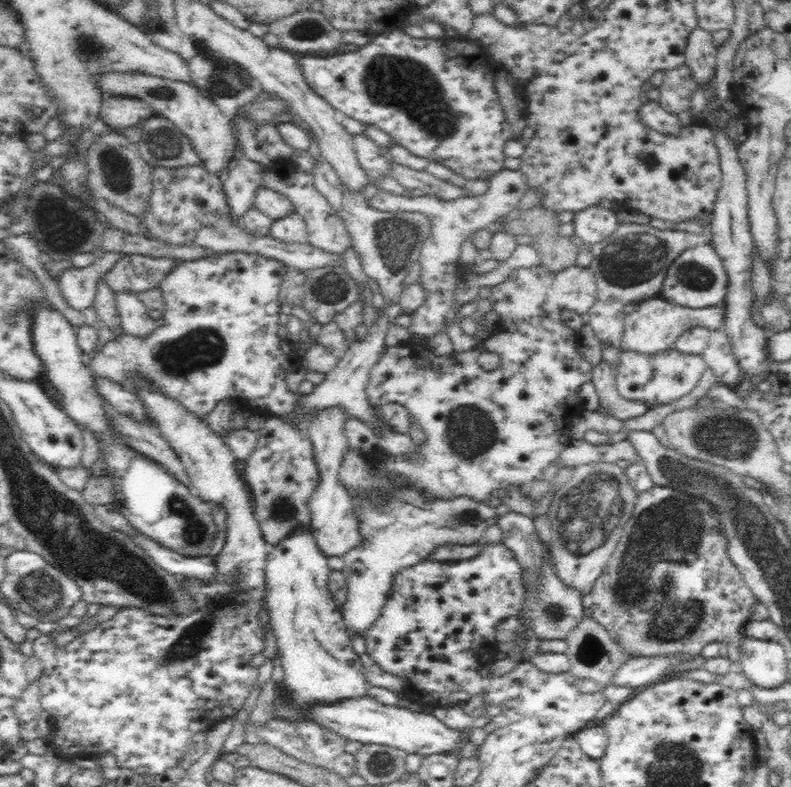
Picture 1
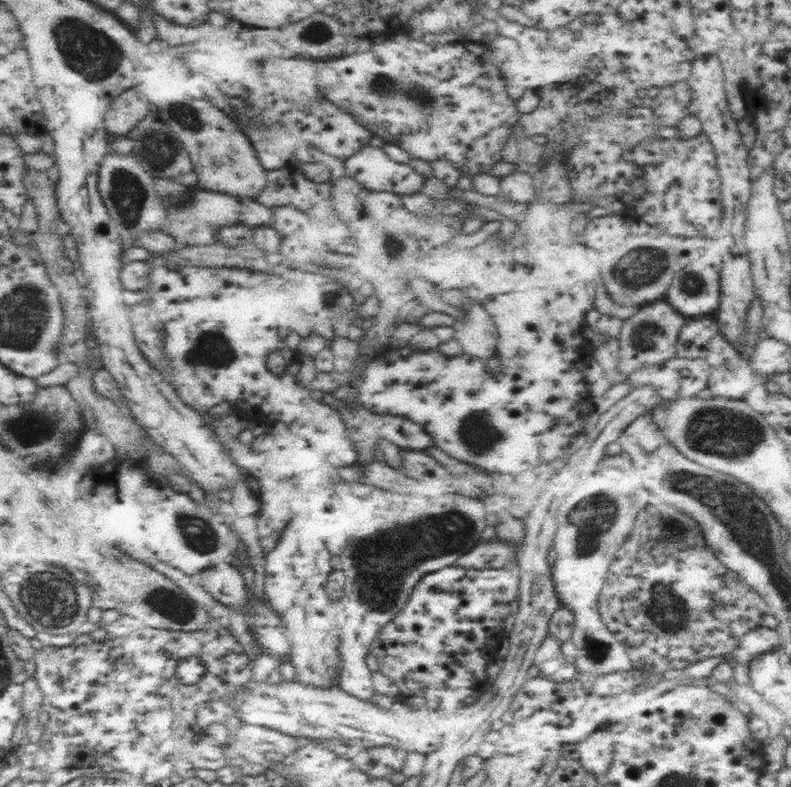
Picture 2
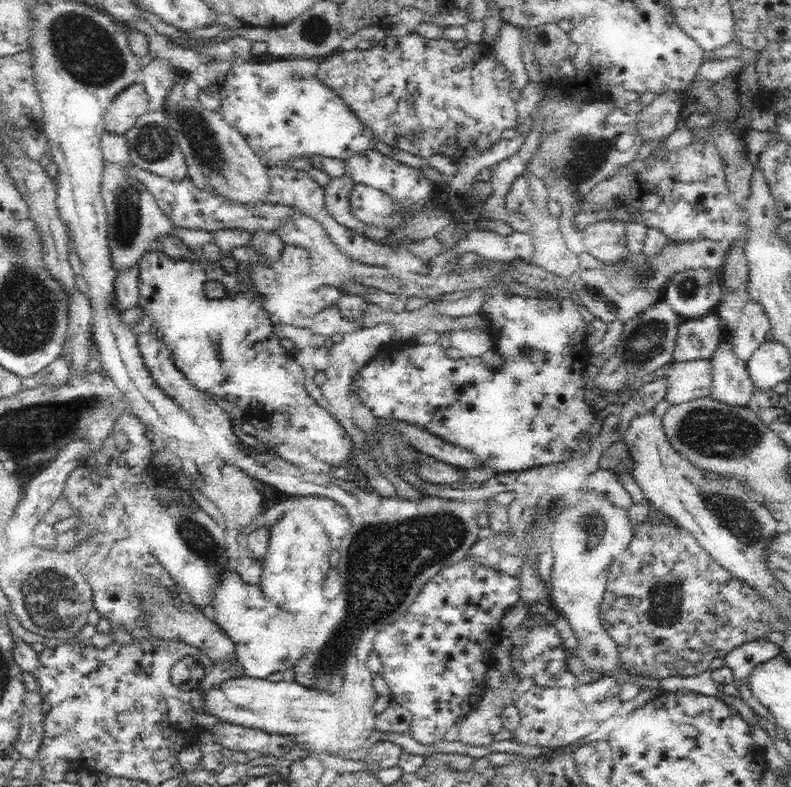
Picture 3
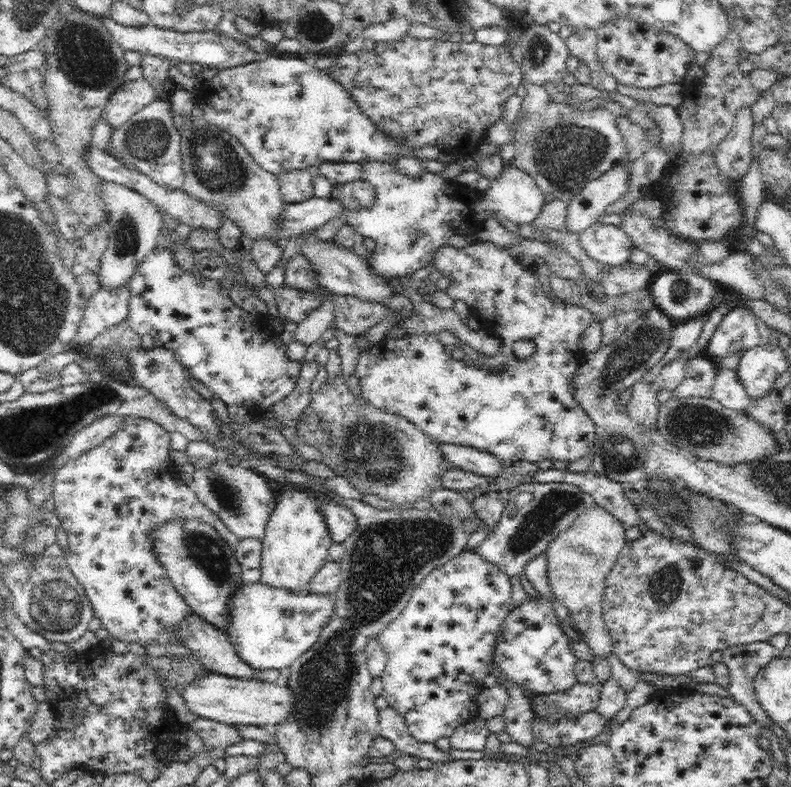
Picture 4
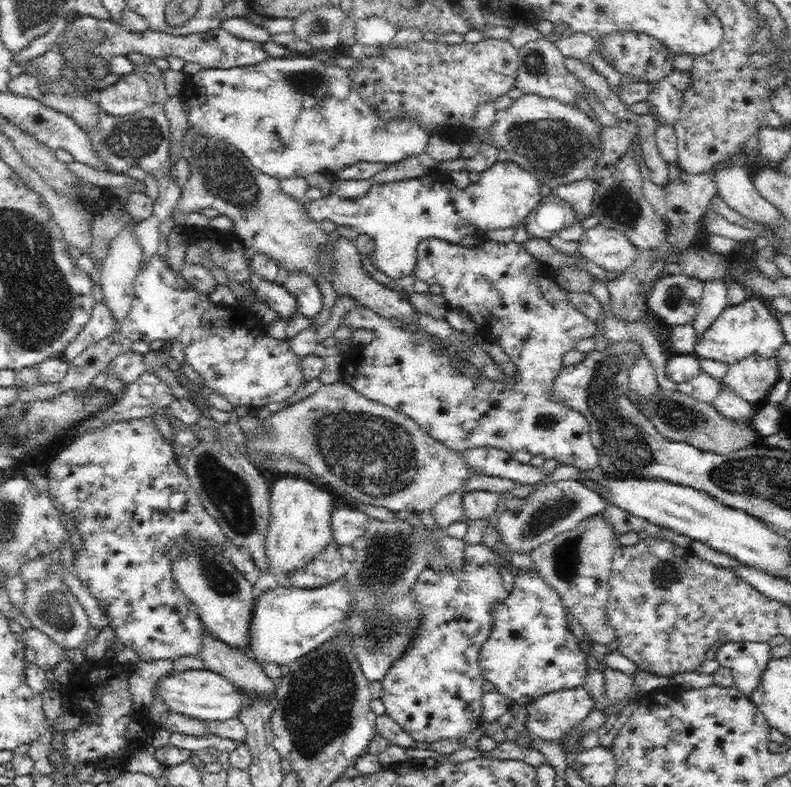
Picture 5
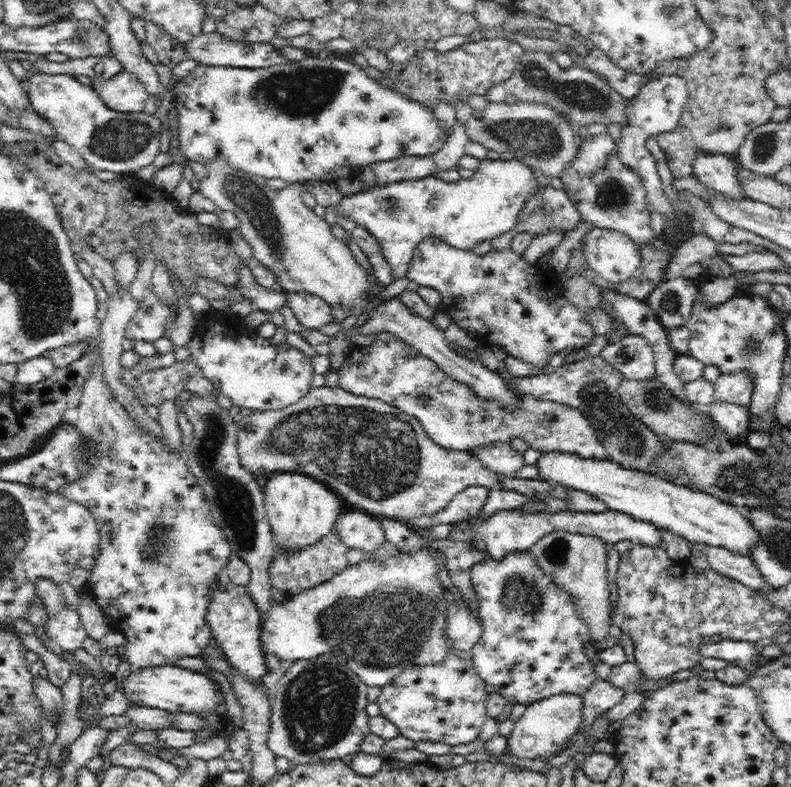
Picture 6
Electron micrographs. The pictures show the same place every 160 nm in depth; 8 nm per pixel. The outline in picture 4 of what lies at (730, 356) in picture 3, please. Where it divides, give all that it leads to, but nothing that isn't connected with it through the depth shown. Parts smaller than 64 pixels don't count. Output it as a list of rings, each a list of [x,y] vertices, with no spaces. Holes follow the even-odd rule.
[[[720,357],[714,360],[717,371],[711,396],[728,408],[744,412],[748,408],[751,396],[742,382],[737,368],[728,368],[719,364]]]

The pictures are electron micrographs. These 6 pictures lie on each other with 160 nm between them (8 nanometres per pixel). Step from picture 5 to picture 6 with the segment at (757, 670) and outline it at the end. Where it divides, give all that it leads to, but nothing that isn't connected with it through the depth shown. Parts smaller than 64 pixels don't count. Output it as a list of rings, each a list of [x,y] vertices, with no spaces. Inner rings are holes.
[[[724,639],[717,643],[704,642],[701,648],[703,656],[722,658],[728,664],[734,664],[744,671],[744,683],[748,682],[766,659],[758,650],[755,642],[747,640]]]

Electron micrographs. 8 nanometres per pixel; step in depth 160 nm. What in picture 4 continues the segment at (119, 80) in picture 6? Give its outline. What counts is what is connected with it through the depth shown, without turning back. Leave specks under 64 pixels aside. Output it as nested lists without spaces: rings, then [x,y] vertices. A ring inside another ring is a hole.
[[[142,75],[123,85],[118,92],[111,94],[103,112],[103,118],[112,130],[126,124],[134,114],[159,98],[157,88]]]

